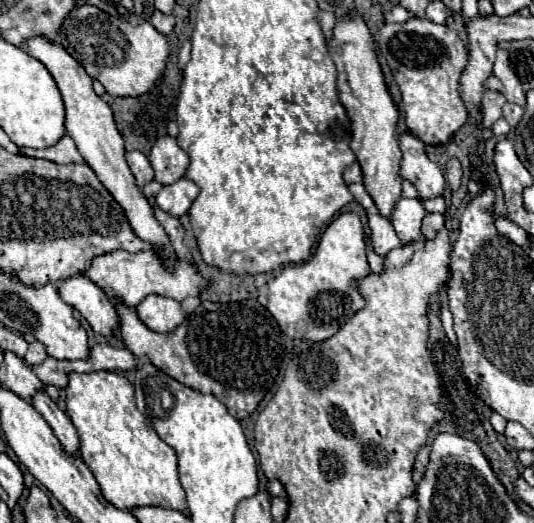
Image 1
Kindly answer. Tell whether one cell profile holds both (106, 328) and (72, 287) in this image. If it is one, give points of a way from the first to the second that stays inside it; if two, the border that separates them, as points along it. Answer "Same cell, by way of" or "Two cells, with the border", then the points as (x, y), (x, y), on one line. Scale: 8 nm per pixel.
Same cell, by way of (90, 296)

